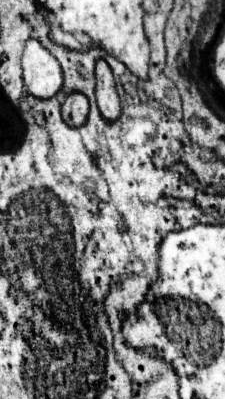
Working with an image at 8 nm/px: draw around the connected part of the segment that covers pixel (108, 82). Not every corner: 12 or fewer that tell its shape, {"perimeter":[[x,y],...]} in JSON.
{"perimeter":[[96,61],[96,101],[102,117],[120,117],[112,69]]}

